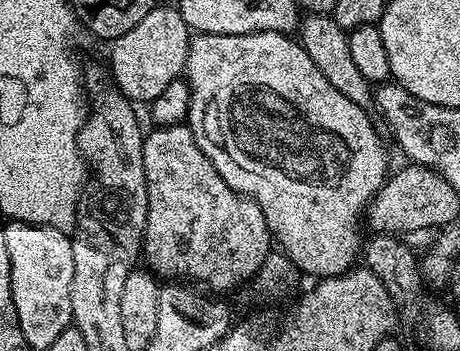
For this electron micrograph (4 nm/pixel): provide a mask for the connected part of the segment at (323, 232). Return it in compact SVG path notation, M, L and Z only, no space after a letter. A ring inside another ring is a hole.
M259 30L253 34L196 34L188 43L186 81L190 88L190 112L186 125L198 148L206 152L206 160L214 164L218 176L222 176L222 180L226 180L230 188L252 198L258 208L262 208L262 216L266 216L266 224L272 231L273 239L278 243L279 249L288 255L293 267L297 271L305 270L308 274L316 274L317 279L336 278L353 269L362 250L362 215L390 174L388 154L384 151L384 142L380 139L375 124L368 119L369 111L354 104L354 100L346 100L346 96L342 96L342 92L338 92L338 88L334 88L334 84L330 84L330 80L326 80L322 72L318 72L314 60L310 60L299 41L287 34L279 34L277 30Z

